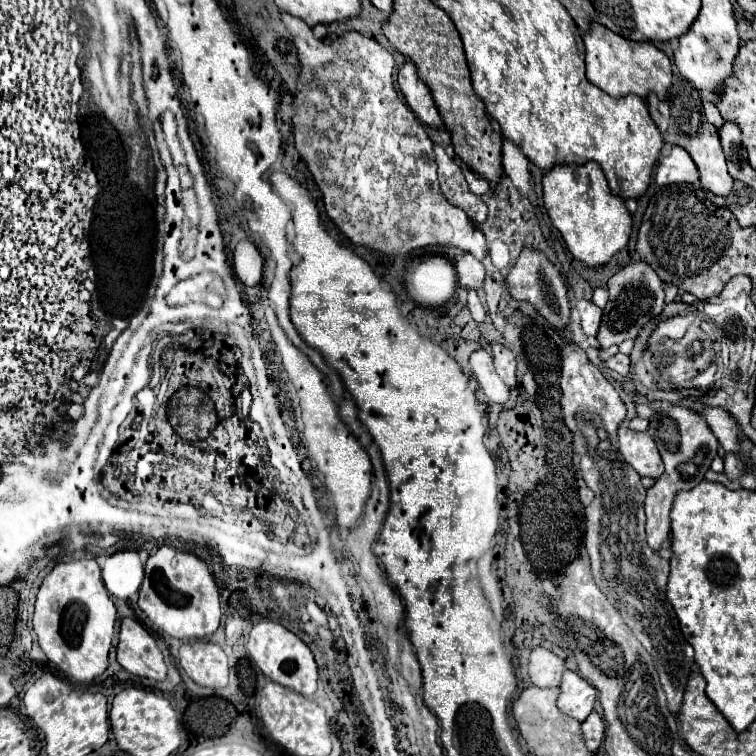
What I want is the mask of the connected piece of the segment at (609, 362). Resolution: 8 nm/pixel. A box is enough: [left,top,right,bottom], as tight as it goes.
[604,353,630,375]

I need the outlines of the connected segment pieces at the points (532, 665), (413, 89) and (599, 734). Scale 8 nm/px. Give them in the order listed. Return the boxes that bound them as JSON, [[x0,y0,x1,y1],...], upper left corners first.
[[528,647,564,687],[398,59,444,129],[582,713,604,751]]

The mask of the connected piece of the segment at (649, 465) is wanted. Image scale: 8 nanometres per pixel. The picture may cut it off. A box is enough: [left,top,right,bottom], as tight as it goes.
[618,425,664,479]

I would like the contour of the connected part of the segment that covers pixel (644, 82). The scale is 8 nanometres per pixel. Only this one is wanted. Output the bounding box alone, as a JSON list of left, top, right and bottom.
[584,21,672,99]

